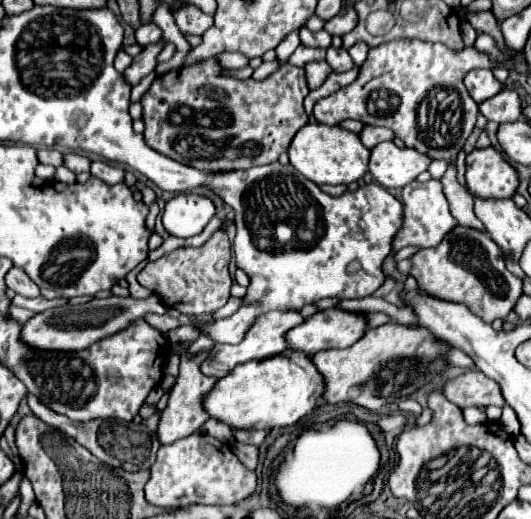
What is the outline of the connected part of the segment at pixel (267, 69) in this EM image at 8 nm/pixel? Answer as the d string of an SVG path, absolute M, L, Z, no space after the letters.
M276 59L274 61L270 61L270 63L262 63L254 73L252 73L252 79L256 79L256 81L262 81L262 79L266 79L268 75L272 75L274 71L278 69L278 63L276 63Z

